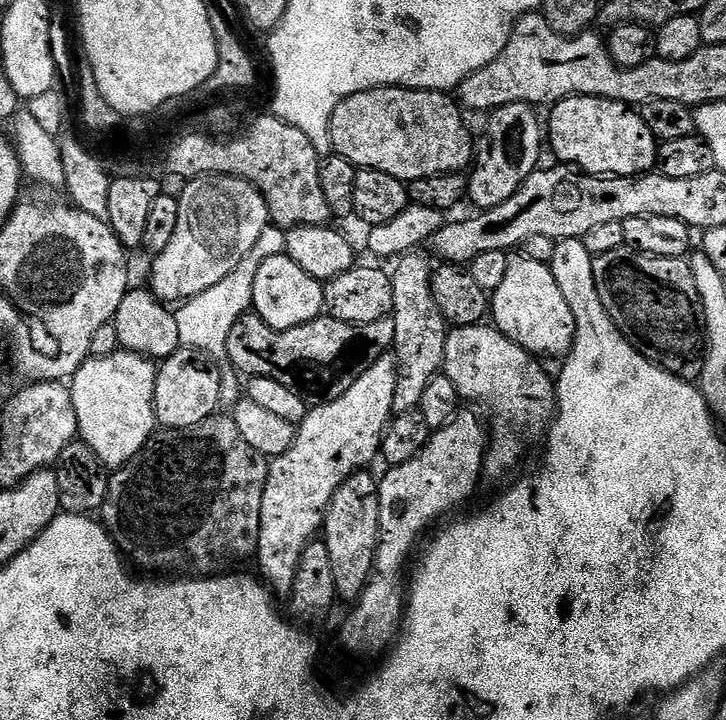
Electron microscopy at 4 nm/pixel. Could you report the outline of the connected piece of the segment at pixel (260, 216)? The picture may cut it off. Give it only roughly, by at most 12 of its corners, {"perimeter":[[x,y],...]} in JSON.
{"perimeter":[[243,176],[179,193],[178,231],[154,270],[184,296],[254,250],[268,203]]}

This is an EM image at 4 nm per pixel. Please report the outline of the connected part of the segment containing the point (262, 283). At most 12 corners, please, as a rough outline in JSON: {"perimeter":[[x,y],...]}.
{"perimeter":[[289,256],[266,258],[252,308],[275,332],[326,308],[326,288]]}

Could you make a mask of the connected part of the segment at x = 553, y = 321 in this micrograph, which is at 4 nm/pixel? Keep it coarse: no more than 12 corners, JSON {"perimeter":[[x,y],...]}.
{"perimeter":[[509,259],[490,316],[537,358],[567,357],[576,319],[551,267]]}

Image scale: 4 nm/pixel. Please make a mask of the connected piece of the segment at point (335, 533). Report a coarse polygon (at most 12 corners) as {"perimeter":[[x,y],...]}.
{"perimeter":[[353,472],[324,513],[340,600],[369,587],[380,545],[380,485]]}

